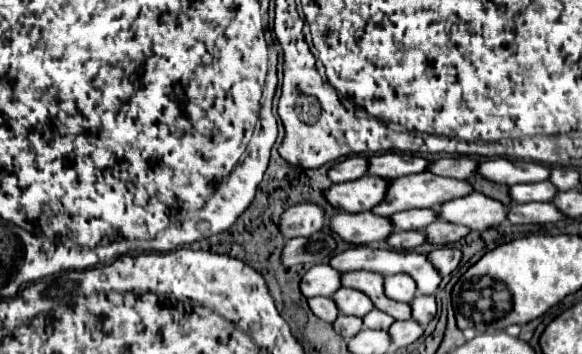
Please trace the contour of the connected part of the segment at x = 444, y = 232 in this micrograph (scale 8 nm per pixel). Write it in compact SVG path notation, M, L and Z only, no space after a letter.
M433 221L423 229L423 233L427 235L427 243L439 247L463 239L469 233L469 229L463 229L459 225L447 225L445 221Z

